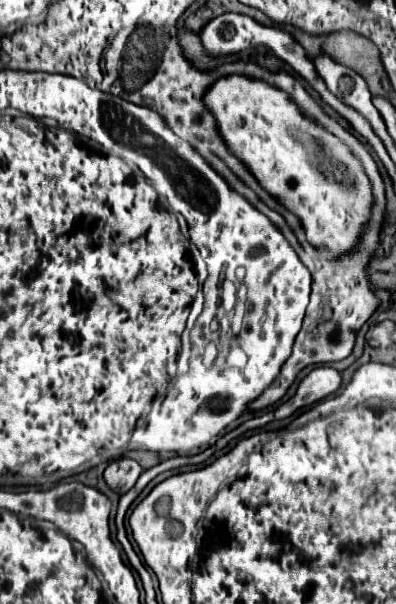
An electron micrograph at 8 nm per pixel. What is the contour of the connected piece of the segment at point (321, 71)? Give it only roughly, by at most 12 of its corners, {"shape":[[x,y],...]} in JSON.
{"shape":[[327,55],[313,59],[317,75],[341,99],[341,65]]}

